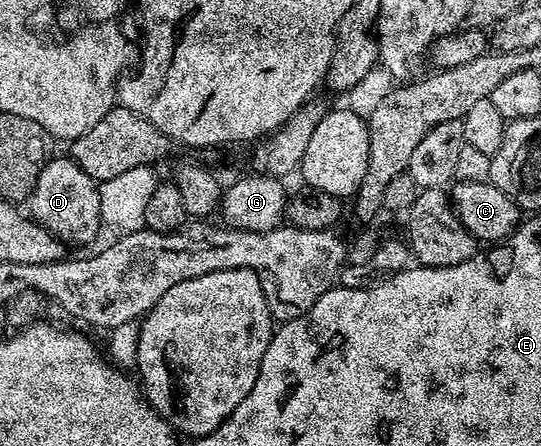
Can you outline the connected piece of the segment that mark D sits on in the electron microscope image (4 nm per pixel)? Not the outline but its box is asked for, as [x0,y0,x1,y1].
[26,155,102,245]

